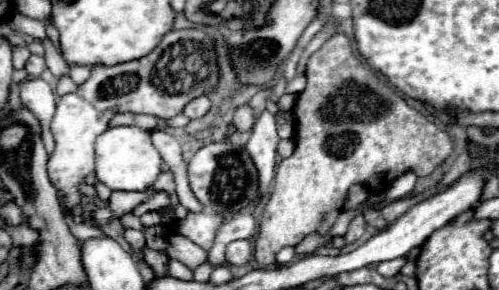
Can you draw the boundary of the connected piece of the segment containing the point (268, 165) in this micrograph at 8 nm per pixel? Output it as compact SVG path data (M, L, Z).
M265 110L253 130L251 130L251 138L245 146L245 150L249 152L255 168L257 168L257 174L259 174L259 196L253 204L259 202L259 198L265 194L267 186L271 184L273 176L275 176L275 156L277 156L277 142L279 142L279 136L277 136L277 126L275 126L275 116Z

